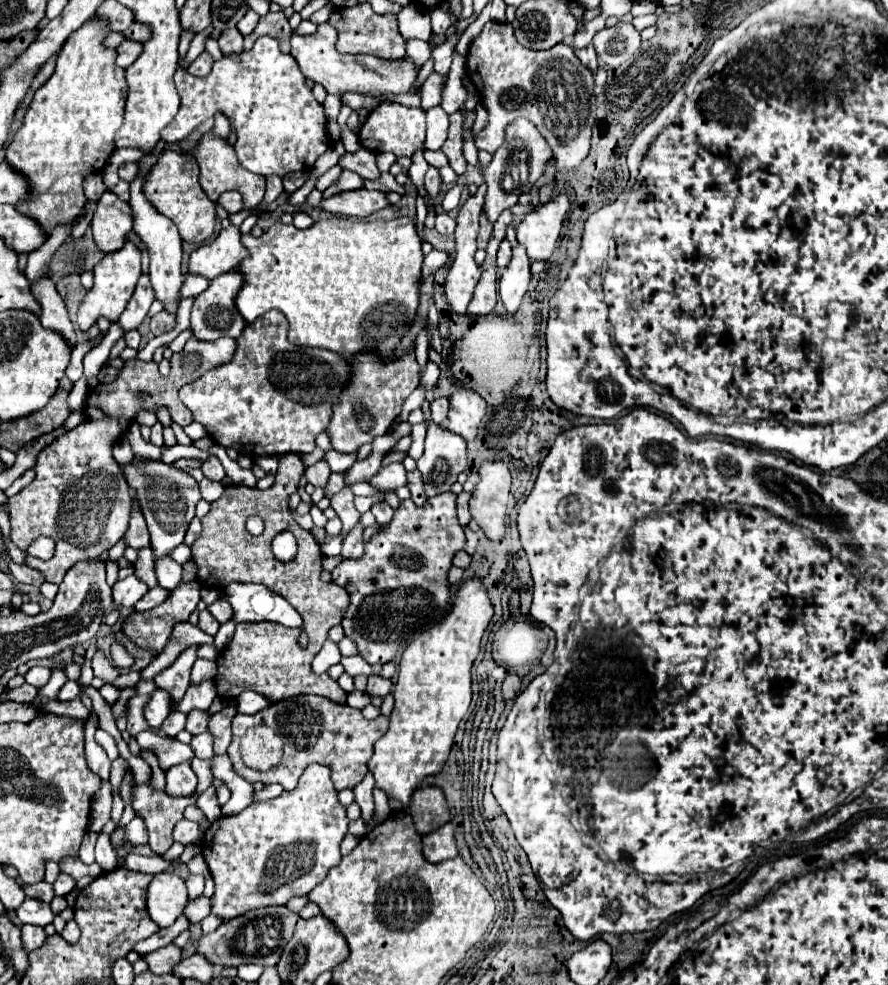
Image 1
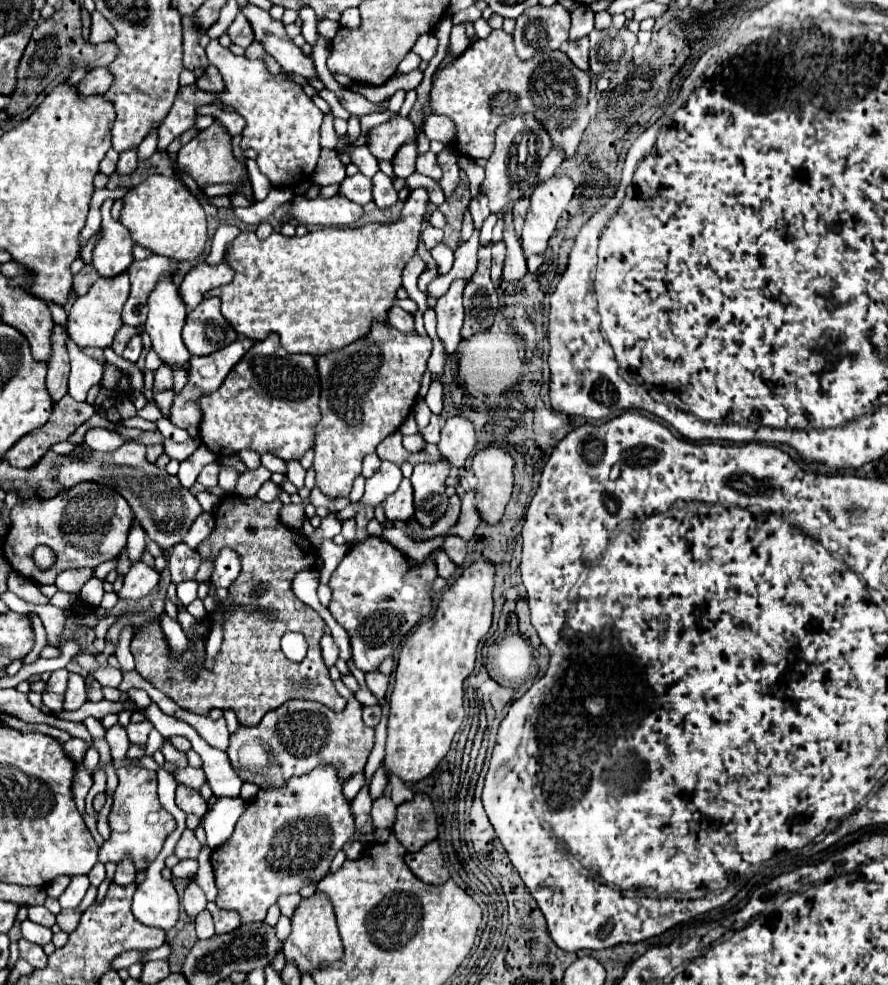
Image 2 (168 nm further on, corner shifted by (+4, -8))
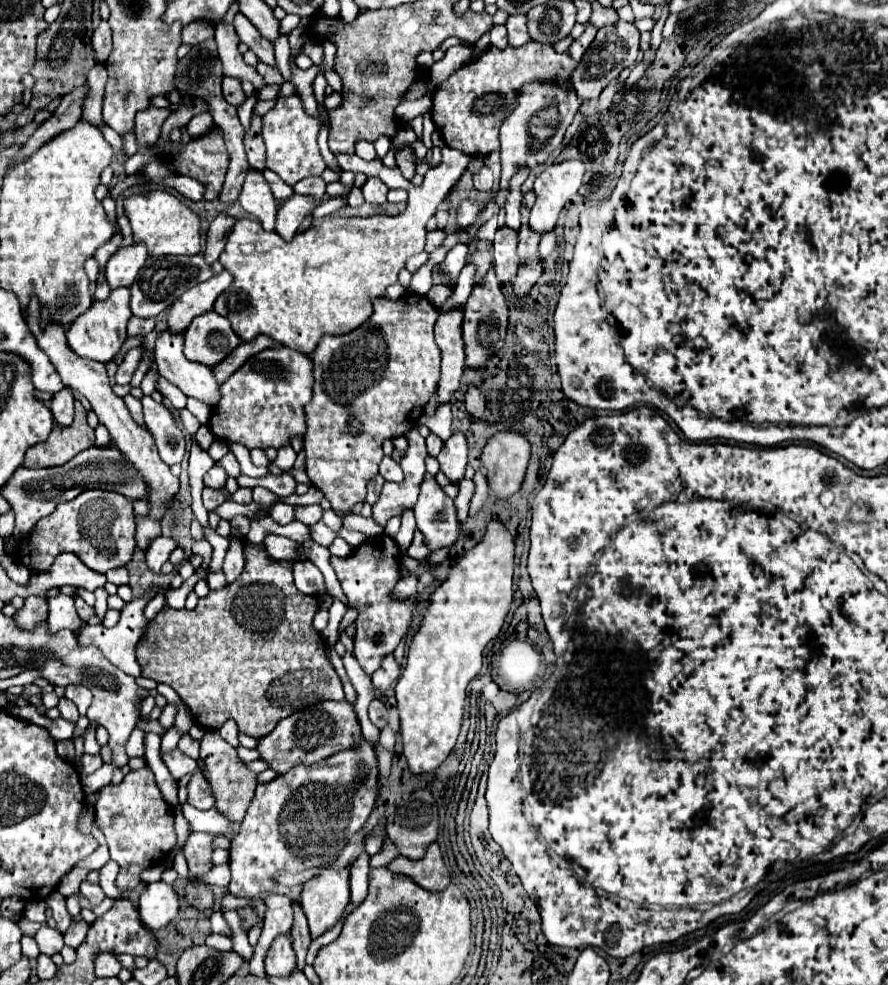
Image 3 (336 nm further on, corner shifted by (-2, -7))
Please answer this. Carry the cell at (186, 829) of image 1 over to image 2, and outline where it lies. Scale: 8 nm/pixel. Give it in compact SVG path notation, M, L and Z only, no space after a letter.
M186 828L186 830L182 832L176 848L174 848L174 854L176 854L180 860L186 860L186 858L198 858L200 850L202 850L202 844L200 844L198 838L194 836L194 832Z

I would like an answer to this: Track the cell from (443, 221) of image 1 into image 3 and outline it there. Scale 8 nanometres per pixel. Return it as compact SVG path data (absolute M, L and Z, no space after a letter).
M430 231L430 233L428 233L428 237L426 237L424 251L426 251L426 253L432 253L436 247L440 247L440 245L442 245L444 237L446 237L446 233L444 233L444 231Z

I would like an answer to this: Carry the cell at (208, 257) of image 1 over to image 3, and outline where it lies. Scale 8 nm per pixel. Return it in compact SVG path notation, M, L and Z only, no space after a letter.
M222 271L212 277L212 281L204 281L202 285L194 285L180 299L176 299L168 309L168 331L184 333L194 317L208 313L214 307L216 297L232 283L232 273Z

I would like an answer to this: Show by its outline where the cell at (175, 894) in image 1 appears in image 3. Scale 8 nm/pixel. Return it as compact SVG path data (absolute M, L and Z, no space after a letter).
M164 881L150 883L142 891L138 899L138 911L140 919L150 929L160 929L162 925L168 925L176 913L178 913L178 895L176 891L166 885Z

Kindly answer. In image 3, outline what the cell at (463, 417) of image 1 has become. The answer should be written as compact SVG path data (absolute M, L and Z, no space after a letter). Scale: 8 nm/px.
M454 433L442 447L436 457L440 463L440 471L450 479L450 483L460 483L468 465L468 445L462 433Z

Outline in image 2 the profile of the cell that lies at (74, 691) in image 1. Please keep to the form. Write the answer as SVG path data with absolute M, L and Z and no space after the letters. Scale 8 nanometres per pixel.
M44 694L42 700L44 700L44 706L48 710L60 710L64 706L64 696L62 694Z

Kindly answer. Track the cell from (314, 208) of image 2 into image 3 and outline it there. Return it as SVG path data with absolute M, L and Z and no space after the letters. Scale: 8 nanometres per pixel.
M292 195L290 199L286 199L280 207L280 211L276 213L276 227L274 231L286 239L292 241L292 237L298 231L298 225L304 221L304 217L308 213L312 213L314 209L314 199L306 197L306 195Z

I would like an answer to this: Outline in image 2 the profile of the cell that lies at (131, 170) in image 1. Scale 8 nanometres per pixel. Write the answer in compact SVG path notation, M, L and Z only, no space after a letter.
M128 150L128 154L120 154L118 166L116 166L116 174L118 176L128 176L136 170L138 166L138 158L136 158L136 150Z

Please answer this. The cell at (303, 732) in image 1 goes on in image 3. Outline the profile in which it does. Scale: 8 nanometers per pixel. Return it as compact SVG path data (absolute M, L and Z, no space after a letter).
M324 701L284 717L268 737L258 741L256 749L276 773L286 773L296 765L314 765L342 749L350 749L360 741L360 737L362 731L354 713L354 705L348 701Z

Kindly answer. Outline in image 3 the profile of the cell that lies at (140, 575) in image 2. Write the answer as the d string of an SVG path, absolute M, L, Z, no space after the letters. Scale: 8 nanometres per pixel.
M160 535L160 537L148 547L148 551L146 551L146 565L148 565L152 571L160 573L160 567L170 559L170 553L172 553L176 547L178 547L178 545L176 545L176 541L174 541L172 537Z

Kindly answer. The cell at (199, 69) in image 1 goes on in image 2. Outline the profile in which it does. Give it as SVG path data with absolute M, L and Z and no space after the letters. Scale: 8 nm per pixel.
M208 66L208 68L204 70L204 74L196 80L196 86L198 86L200 90L206 90L206 92L210 92L210 90L220 92L220 90L224 88L224 82L222 82L222 78L220 78L220 72L218 72L216 68Z

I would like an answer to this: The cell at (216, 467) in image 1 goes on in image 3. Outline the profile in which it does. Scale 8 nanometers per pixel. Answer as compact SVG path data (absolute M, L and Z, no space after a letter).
M216 463L216 465L204 475L204 485L206 485L206 487L212 487L212 489L222 489L222 487L226 485L226 479L228 479L226 471Z

